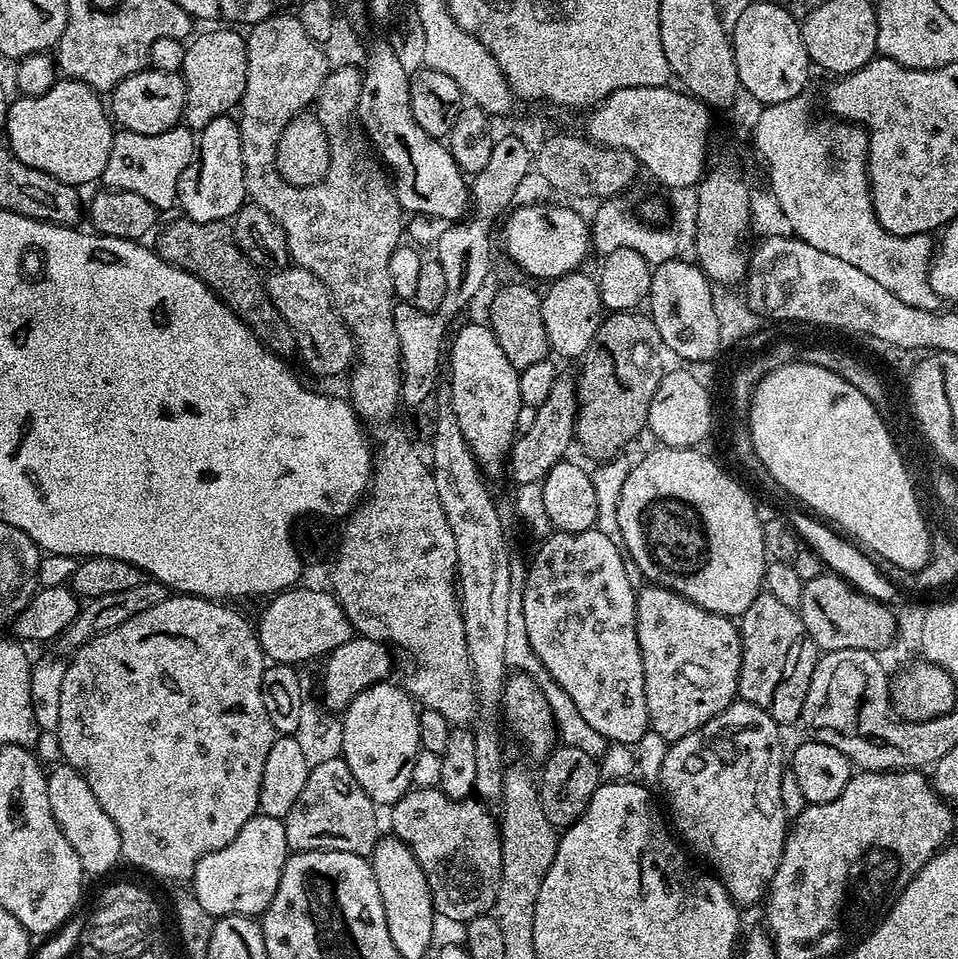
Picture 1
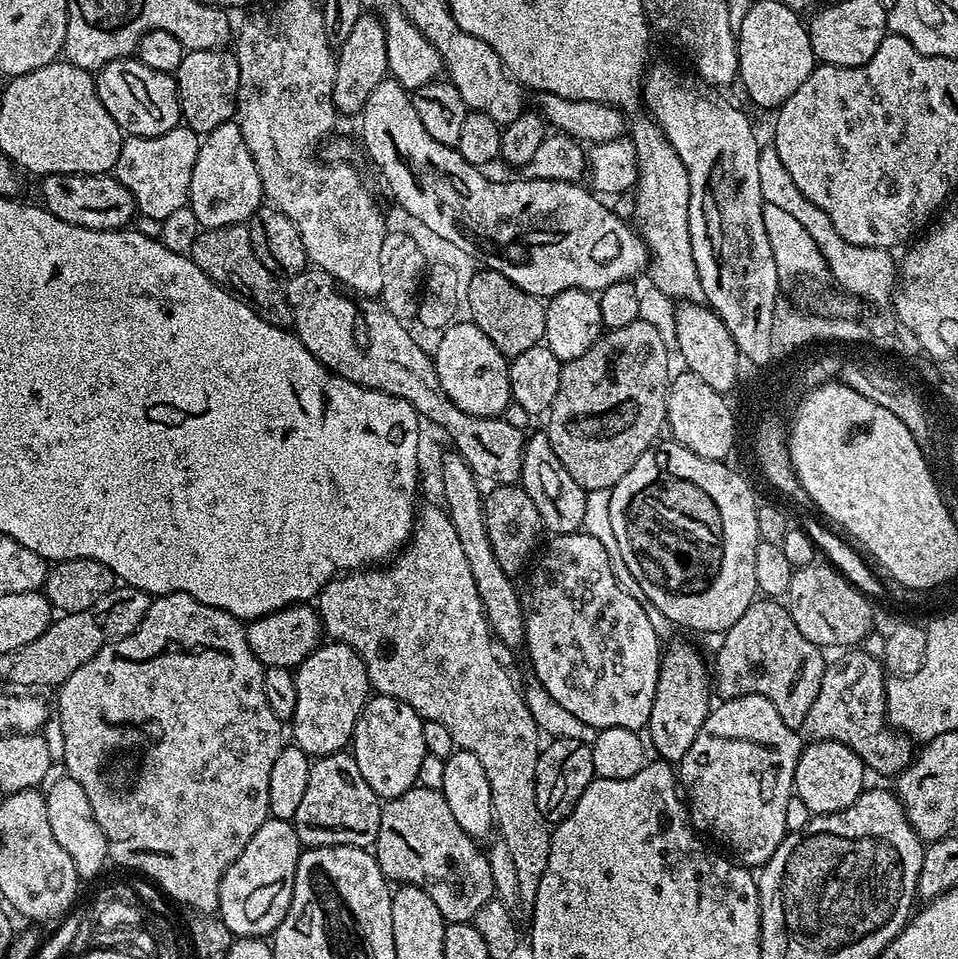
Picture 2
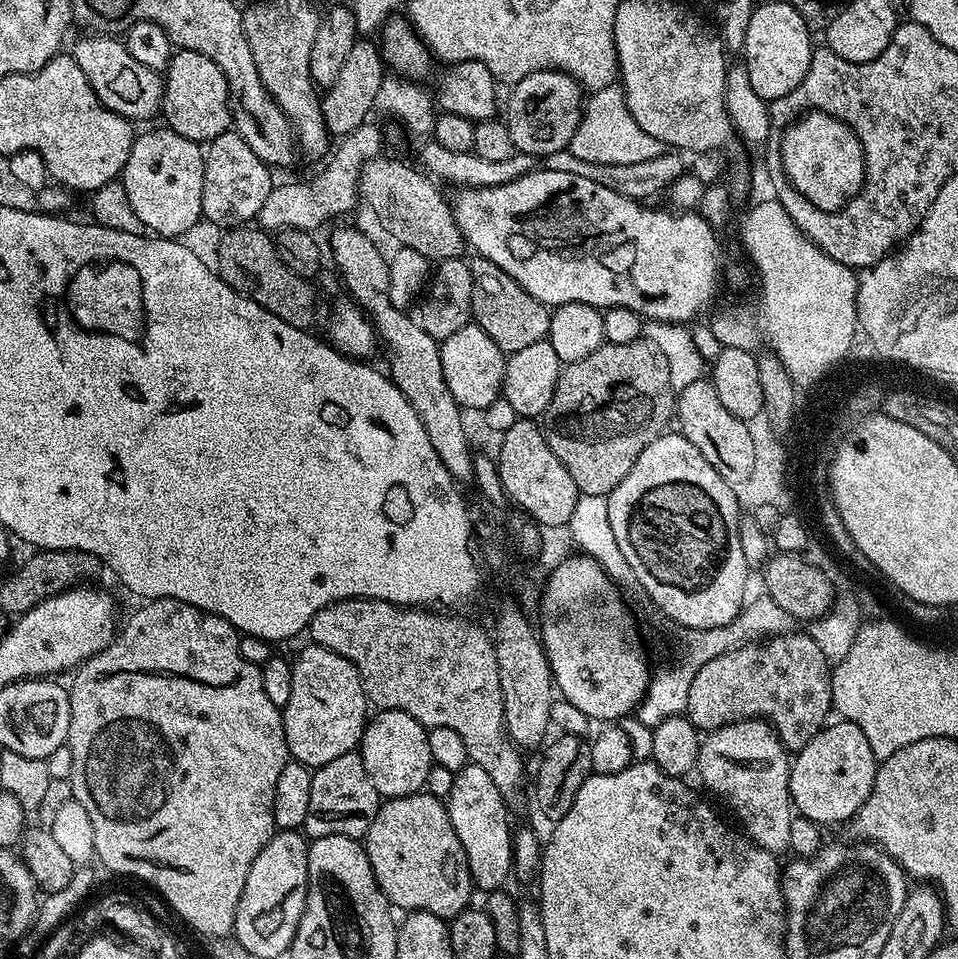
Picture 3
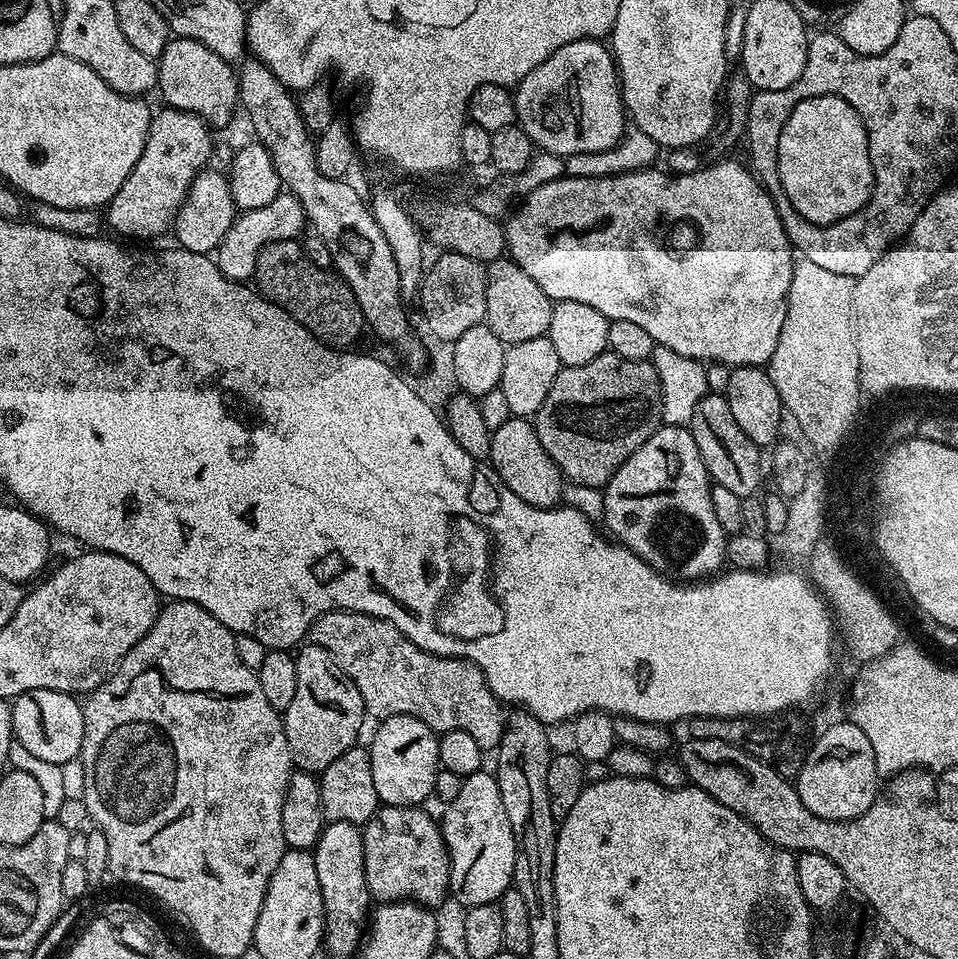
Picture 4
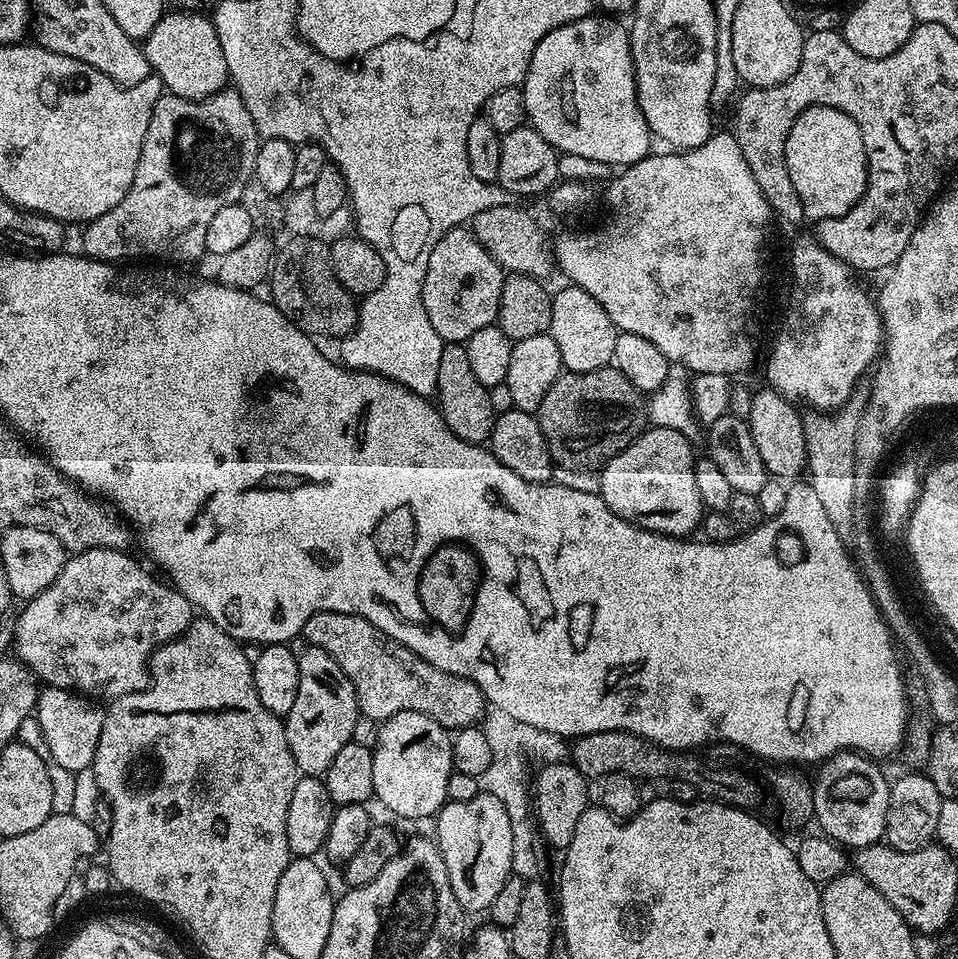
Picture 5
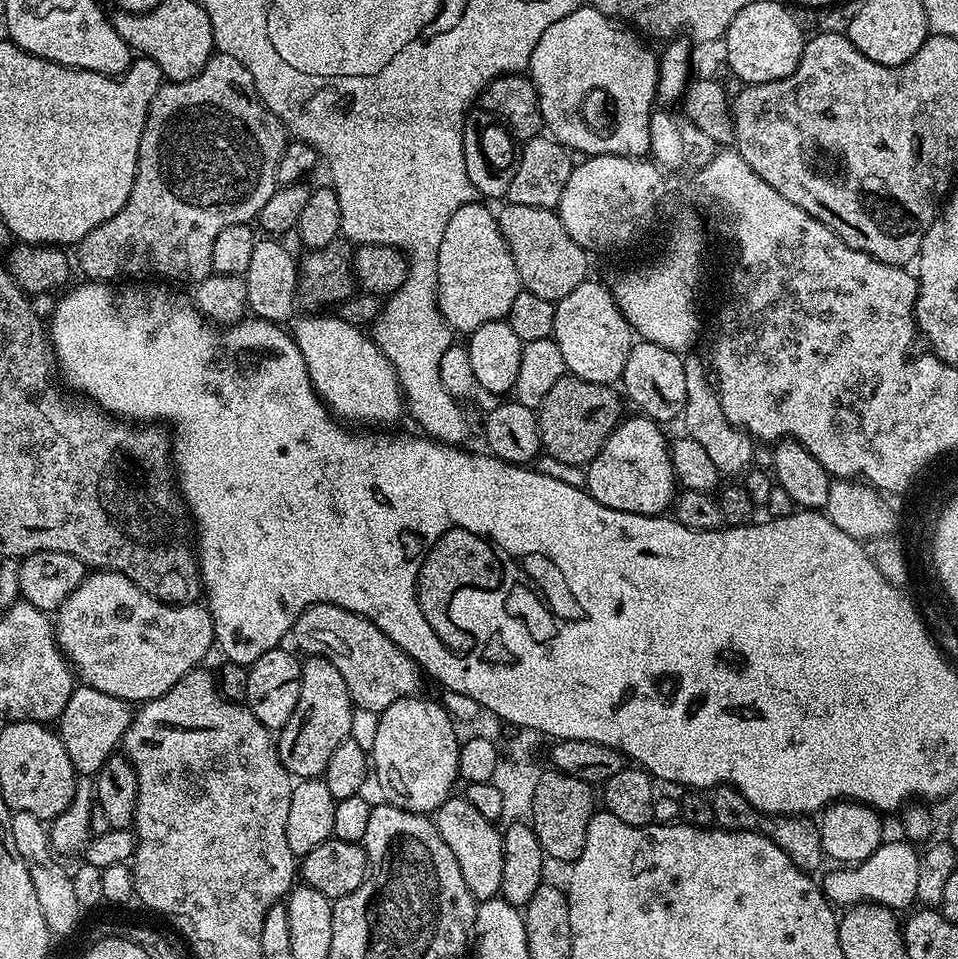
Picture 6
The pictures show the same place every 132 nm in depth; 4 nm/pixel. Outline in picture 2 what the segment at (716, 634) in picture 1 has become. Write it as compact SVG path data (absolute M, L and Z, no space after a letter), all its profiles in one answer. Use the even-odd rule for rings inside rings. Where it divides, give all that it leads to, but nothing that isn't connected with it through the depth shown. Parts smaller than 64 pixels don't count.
M692 644L667 645L662 652L660 681L646 729L647 743L659 759L678 762L694 746L694 738L704 730L710 711L708 692L710 696L710 668L704 665L699 650Z

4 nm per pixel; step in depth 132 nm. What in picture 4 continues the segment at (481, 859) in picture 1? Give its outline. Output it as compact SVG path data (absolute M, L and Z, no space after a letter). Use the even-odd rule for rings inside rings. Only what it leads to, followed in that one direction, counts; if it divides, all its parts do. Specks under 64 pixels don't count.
M389 804L377 808L363 825L366 886L373 901L411 900L425 906L437 906L449 899L448 848L444 845L437 817L424 810L420 806L403 808Z

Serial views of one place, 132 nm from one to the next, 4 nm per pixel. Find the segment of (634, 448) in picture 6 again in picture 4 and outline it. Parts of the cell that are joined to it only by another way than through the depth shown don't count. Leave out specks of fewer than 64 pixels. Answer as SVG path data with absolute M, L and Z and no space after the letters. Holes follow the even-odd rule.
M687 427L657 428L649 440L642 442L642 446L626 458L624 465L608 481L603 493L603 523L608 524L607 531L619 543L638 554L638 558L646 561L655 572L662 572L680 582L699 582L717 575L725 567L726 534L722 526L718 526L710 477Z

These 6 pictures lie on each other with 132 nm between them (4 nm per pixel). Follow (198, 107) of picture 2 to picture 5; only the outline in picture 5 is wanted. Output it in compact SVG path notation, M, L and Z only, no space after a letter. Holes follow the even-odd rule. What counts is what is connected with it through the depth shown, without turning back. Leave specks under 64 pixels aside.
M165 11L158 26L154 26L154 30L150 30L150 34L142 41L142 47L154 75L164 83L165 89L173 96L187 100L205 100L229 87L228 67L226 58L222 55L222 42L218 42L218 30L207 15Z

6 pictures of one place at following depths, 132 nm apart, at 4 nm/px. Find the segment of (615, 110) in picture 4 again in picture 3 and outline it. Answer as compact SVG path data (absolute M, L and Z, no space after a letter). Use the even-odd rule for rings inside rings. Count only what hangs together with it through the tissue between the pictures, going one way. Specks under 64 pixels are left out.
M535 72L518 83L511 85L508 96L508 113L502 116L510 130L510 138L514 138L517 152L525 152L537 158L545 158L569 147L574 132L579 126L582 109L585 106L585 97L582 95L580 83L569 72Z

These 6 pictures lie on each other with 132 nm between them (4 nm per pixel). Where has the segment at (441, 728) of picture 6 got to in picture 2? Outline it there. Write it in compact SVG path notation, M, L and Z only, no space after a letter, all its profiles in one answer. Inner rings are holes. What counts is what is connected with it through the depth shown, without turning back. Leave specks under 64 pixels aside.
M373 695L365 704L352 731L350 751L358 762L362 778L376 791L377 796L390 801L406 790L417 787L422 758L428 755L422 742L424 720L414 709L393 696Z

